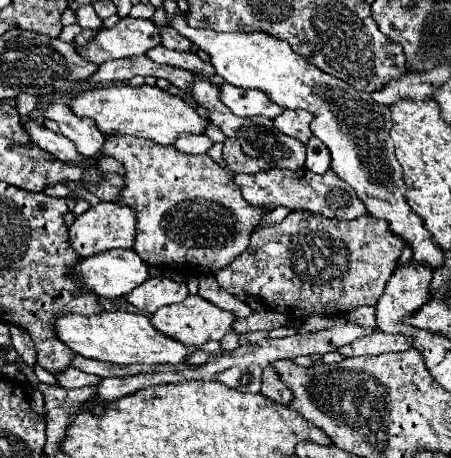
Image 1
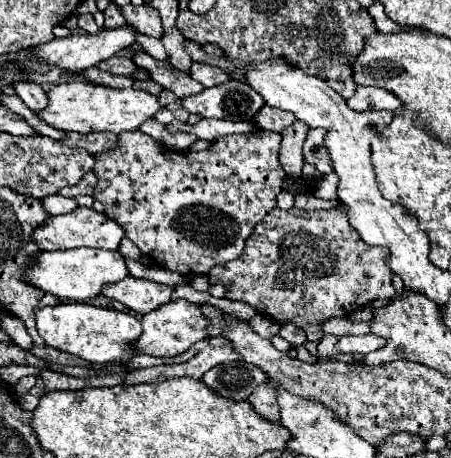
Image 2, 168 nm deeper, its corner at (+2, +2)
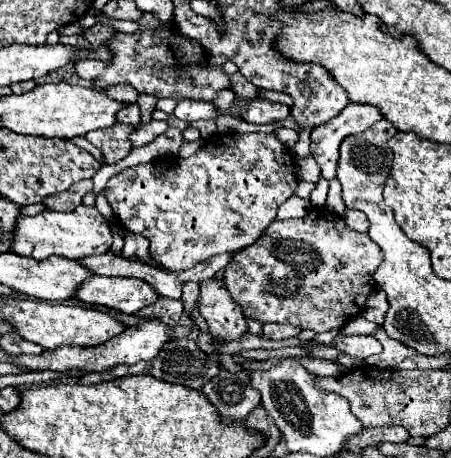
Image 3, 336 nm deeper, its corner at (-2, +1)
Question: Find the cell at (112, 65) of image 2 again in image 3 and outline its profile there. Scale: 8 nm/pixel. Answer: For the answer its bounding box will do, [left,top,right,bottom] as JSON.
[76,59,108,79]

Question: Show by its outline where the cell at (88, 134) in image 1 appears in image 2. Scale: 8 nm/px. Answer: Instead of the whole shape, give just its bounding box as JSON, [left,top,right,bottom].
[12,80,46,110]

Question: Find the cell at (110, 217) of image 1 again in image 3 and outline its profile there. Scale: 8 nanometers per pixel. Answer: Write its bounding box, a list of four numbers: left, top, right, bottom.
[12,207,112,259]

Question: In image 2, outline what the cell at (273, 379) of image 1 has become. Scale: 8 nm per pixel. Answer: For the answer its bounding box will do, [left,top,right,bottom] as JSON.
[248,382,280,422]

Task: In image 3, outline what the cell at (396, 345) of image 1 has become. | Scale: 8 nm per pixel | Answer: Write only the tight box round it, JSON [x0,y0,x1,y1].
[334,335,382,359]

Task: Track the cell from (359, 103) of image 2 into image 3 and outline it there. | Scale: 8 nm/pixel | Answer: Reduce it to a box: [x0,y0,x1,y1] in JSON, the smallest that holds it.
[310,103,382,179]

